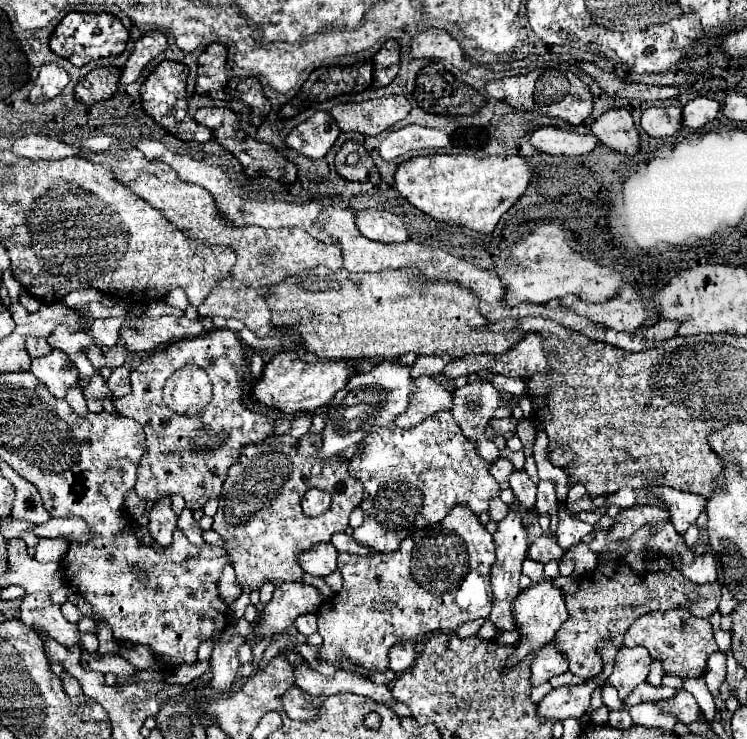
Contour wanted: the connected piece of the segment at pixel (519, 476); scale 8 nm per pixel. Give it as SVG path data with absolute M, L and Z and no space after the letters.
M514 471L510 475L510 487L514 491L514 497L516 497L518 505L524 511L534 511L536 509L536 485L526 475L526 471Z

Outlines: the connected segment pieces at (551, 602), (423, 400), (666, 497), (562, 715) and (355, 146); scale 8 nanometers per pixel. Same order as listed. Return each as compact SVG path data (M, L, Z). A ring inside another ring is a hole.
M542 581L542 583L536 583L532 587L528 587L526 591L522 591L516 599L514 599L514 607L512 607L512 615L514 615L514 623L516 623L516 629L520 633L520 641L514 649L514 653L508 657L506 665L504 665L504 671L512 665L516 665L518 661L522 661L526 655L530 653L536 653L538 649L542 649L544 645L548 645L556 631L562 627L562 623L568 619L568 611L566 611L566 605L564 605L564 593L554 587L550 581Z
M422 375L416 377L416 391L412 393L406 411L394 419L394 425L398 425L400 429L412 429L426 417L438 411L448 411L450 407L452 407L450 391L446 391L432 377Z
M652 487L650 491L666 503L668 511L672 513L672 525L680 535L684 535L690 525L696 525L696 519L706 505L700 495L676 491L672 487Z
M614 663L604 665L598 676L590 679L590 681L584 681L582 685L564 685L564 687L552 689L538 705L540 719L564 721L568 717L572 717L572 719L582 717L590 707L592 691L606 682L613 669ZM606 667L608 667L608 671L606 671Z
M346 141L336 153L336 173L346 181L368 181L374 185L380 183L380 175L372 157L356 141Z

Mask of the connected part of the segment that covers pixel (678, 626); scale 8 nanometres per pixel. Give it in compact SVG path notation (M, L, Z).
M670 609L670 611L650 611L638 617L624 635L624 645L636 647L642 645L650 651L652 659L662 663L666 675L678 675L682 679L702 677L706 671L706 659L710 653L718 651L718 645L712 635L712 625L708 619L694 617L688 609Z

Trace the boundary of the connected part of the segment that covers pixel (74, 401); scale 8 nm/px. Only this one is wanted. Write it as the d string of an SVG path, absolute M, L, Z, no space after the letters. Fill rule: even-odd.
M76 385L76 387L70 387L70 391L68 391L68 395L66 395L66 401L68 401L68 405L74 409L74 413L78 415L78 417L84 417L84 415L88 415L88 407L86 407L86 399L84 399L84 395L82 395L82 389Z

